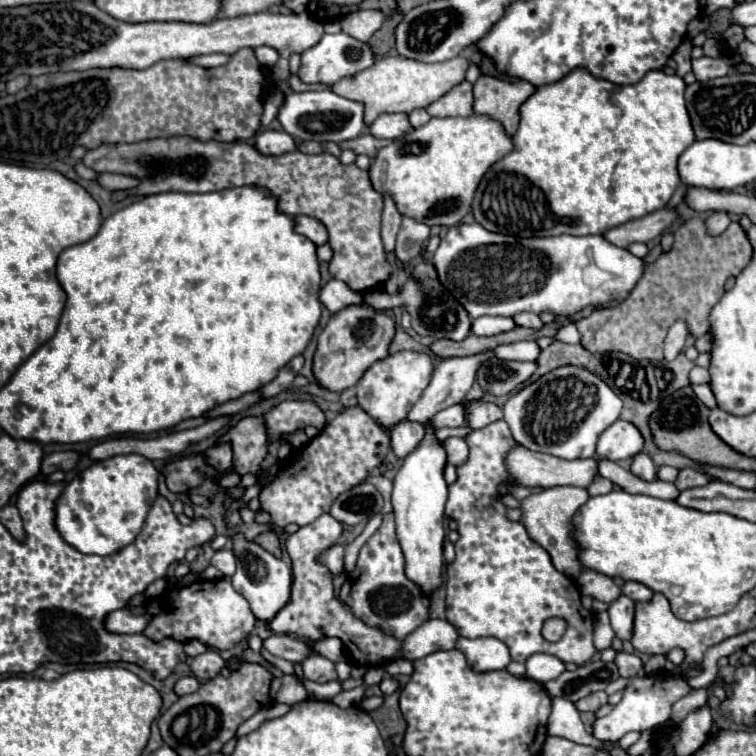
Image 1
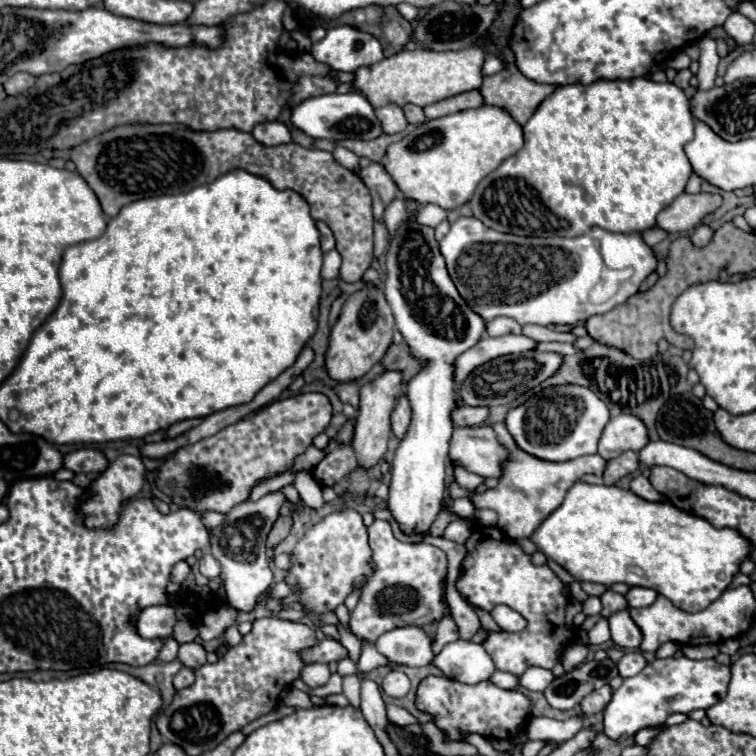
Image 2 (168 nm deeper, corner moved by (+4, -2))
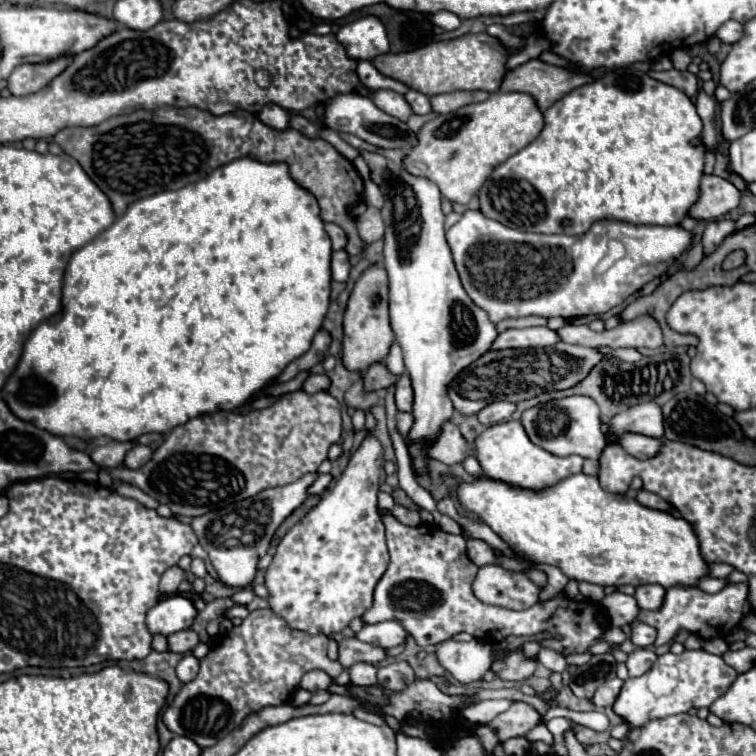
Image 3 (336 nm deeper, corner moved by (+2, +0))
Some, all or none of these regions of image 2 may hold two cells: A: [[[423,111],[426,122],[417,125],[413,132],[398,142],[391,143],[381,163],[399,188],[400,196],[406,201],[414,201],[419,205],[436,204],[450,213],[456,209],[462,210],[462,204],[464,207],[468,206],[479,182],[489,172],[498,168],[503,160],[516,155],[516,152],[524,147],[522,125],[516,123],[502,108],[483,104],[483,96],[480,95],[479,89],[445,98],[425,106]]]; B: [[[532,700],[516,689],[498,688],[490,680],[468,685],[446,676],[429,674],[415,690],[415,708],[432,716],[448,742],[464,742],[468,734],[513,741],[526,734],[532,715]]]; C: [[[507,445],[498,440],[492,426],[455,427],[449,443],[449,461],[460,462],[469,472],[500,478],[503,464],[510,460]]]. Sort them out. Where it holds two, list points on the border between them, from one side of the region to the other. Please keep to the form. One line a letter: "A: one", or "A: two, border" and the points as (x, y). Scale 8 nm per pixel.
A: two, border (483, 104), (475, 108), (426, 119)
B: one
C: one

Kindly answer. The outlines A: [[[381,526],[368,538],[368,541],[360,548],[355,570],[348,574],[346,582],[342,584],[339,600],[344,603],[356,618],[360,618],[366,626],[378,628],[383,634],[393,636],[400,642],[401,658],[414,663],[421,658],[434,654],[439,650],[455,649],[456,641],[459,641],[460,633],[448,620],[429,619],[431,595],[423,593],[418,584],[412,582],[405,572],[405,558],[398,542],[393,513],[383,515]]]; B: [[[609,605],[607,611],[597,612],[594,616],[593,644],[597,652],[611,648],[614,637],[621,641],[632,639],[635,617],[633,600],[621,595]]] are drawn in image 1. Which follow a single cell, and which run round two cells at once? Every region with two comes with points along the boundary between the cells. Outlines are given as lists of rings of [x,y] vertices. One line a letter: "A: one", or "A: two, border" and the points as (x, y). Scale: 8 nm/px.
A: two, border (429, 619), (420, 623), (399, 641)
B: two, border (607, 611), (609, 624), (616, 636)

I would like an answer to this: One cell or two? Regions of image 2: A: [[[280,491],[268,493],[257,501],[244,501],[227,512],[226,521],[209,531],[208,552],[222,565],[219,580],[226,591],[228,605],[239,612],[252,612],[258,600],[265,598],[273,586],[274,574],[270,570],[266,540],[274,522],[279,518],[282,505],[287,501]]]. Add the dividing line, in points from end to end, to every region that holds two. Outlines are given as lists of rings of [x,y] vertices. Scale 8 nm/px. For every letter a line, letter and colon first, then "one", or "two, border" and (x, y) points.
A: one

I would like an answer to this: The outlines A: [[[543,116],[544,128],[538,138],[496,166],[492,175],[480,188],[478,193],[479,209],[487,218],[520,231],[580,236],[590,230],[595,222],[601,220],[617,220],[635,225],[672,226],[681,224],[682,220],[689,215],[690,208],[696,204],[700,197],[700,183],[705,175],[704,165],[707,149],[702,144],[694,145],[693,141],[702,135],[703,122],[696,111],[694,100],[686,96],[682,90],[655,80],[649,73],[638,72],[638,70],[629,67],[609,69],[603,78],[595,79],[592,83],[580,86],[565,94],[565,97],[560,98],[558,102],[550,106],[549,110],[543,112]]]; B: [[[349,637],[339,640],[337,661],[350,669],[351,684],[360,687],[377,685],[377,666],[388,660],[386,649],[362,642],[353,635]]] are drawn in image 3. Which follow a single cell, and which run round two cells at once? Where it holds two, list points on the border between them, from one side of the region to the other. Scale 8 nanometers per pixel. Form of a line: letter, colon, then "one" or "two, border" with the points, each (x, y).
A: one
B: two, border (376, 666), (366, 661), (356, 661), (350, 668)

